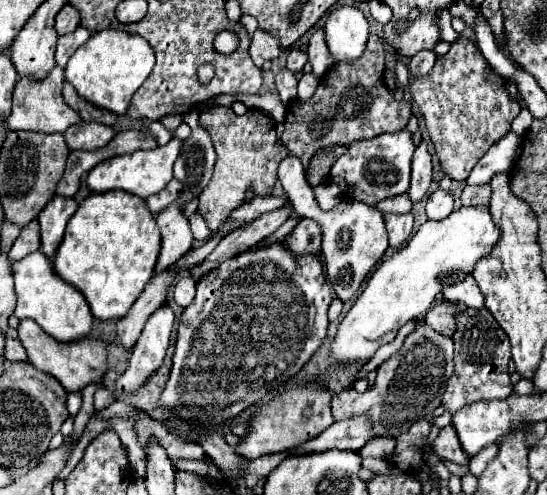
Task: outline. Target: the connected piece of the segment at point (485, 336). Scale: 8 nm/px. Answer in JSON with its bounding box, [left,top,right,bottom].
[442,309,512,413]

